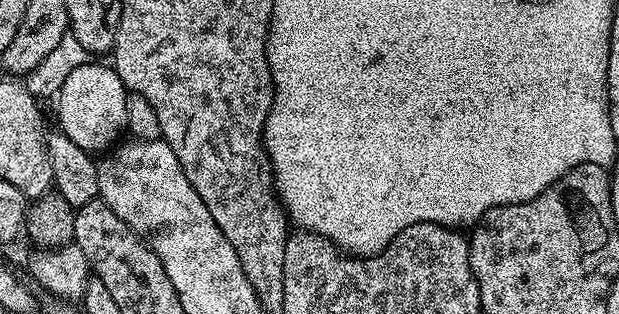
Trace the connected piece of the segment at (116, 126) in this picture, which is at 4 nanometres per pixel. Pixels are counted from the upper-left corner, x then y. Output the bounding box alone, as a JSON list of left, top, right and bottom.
[57,61,129,155]

